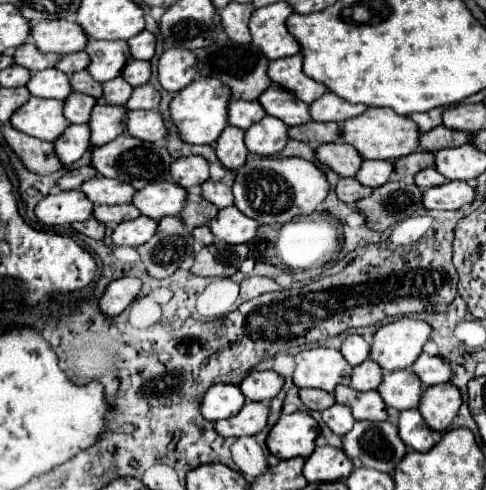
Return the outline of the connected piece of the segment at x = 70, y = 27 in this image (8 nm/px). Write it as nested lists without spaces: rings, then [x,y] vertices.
[[[41,20],[31,28],[31,42],[43,52],[71,54],[85,50],[89,38],[81,26],[69,20]]]

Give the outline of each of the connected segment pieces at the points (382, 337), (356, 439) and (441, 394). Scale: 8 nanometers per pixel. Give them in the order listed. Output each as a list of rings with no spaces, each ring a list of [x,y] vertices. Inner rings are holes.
[[[399,318],[375,332],[369,358],[383,370],[409,368],[419,358],[423,344],[429,340],[429,334],[431,328],[427,322]]]
[[[361,420],[355,422],[353,430],[343,436],[343,452],[355,468],[375,468],[391,474],[395,464],[405,456],[407,448],[389,420]]]
[[[443,382],[423,390],[419,412],[431,430],[447,430],[459,406],[461,406],[459,388],[451,382]]]

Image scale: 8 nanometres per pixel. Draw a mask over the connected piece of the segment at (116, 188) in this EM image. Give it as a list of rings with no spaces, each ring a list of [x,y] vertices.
[[[93,178],[81,186],[81,190],[87,194],[87,198],[99,206],[99,204],[125,204],[133,200],[133,186],[127,182],[117,182],[113,178]]]

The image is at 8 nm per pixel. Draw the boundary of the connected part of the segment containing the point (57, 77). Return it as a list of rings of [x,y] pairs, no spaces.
[[[57,68],[33,74],[27,88],[33,96],[57,98],[57,100],[65,100],[73,92],[73,88],[69,88],[69,76]]]

